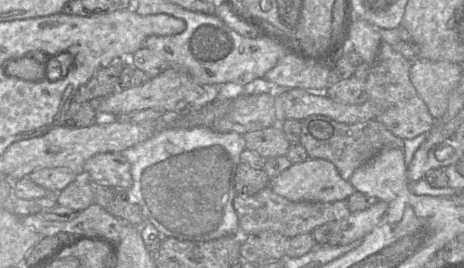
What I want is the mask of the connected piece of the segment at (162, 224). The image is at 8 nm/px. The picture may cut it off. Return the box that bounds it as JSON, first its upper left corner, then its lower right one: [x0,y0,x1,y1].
[121,127,244,241]

